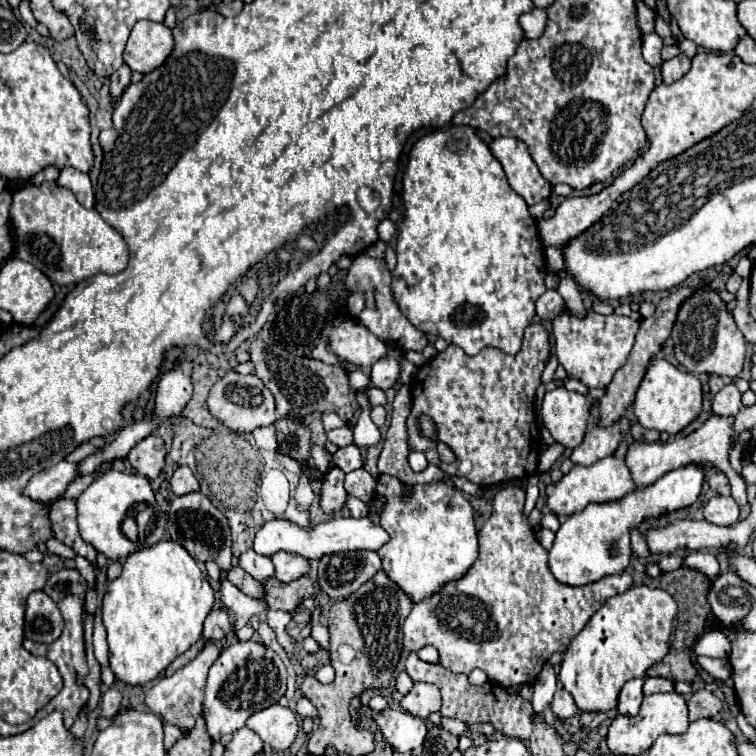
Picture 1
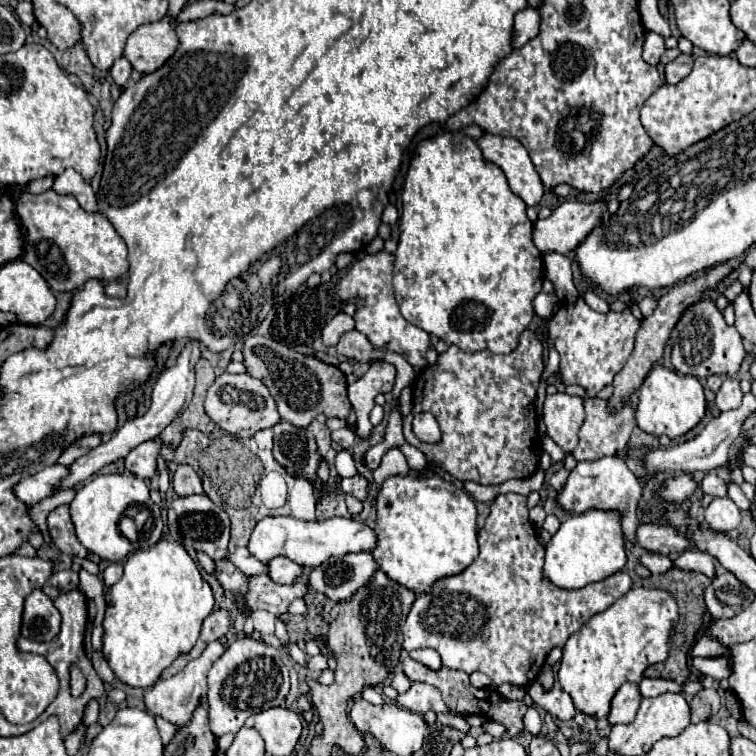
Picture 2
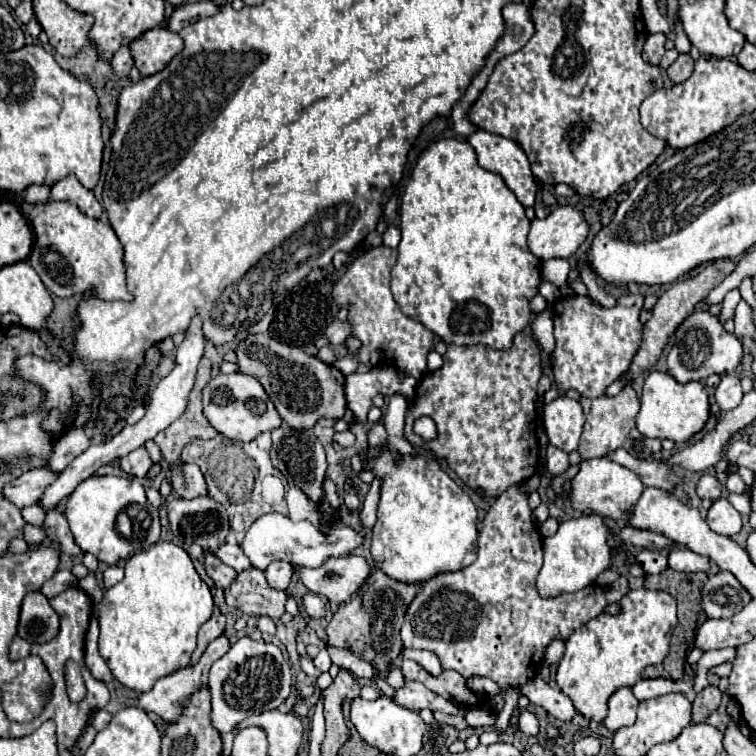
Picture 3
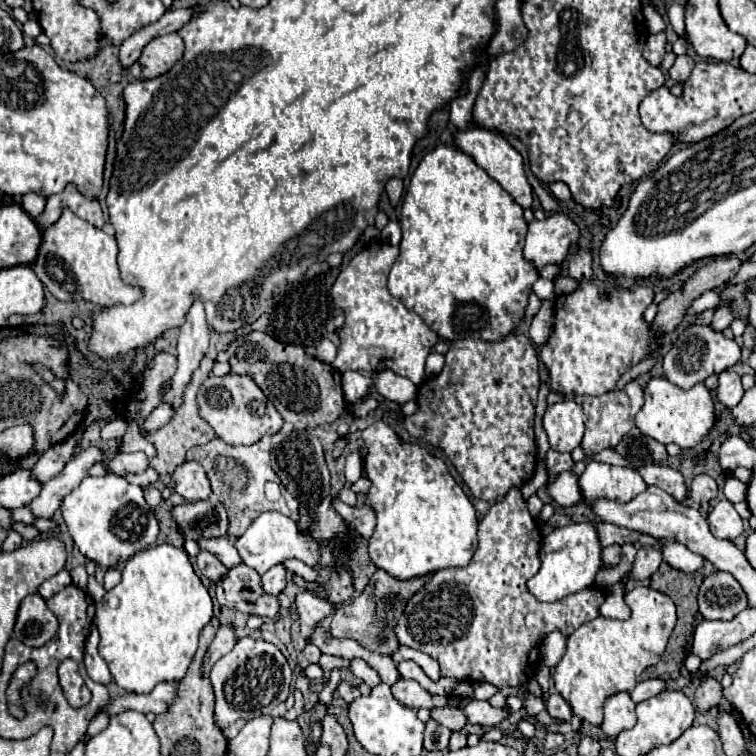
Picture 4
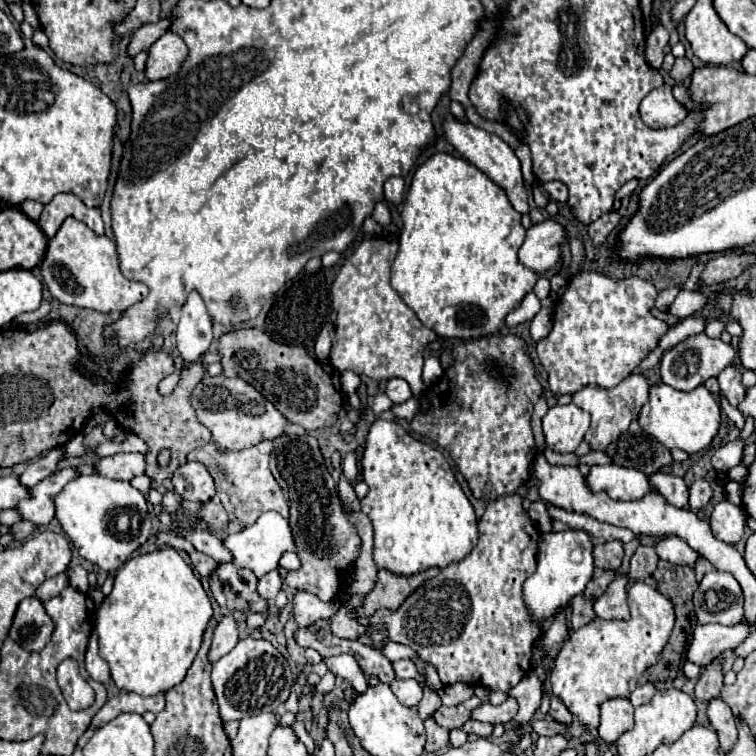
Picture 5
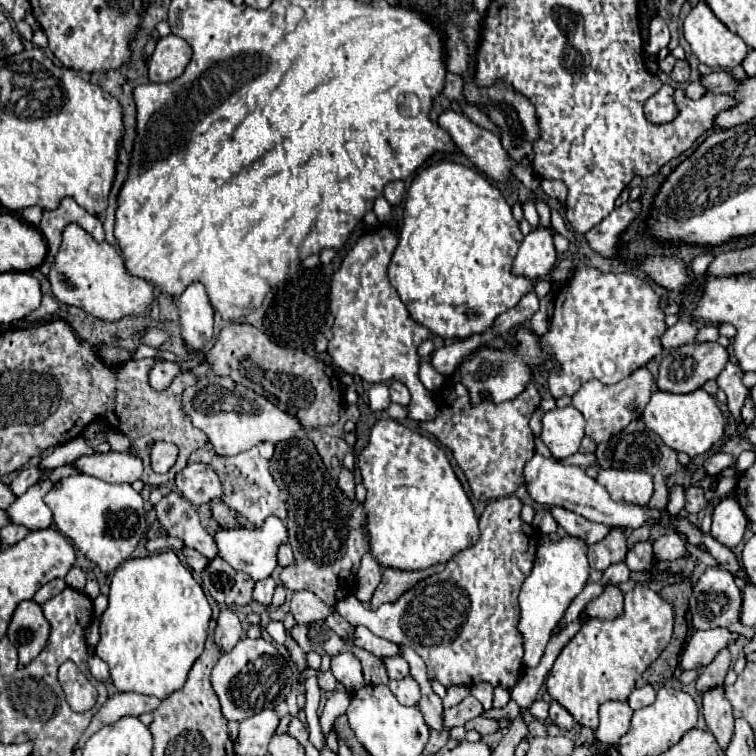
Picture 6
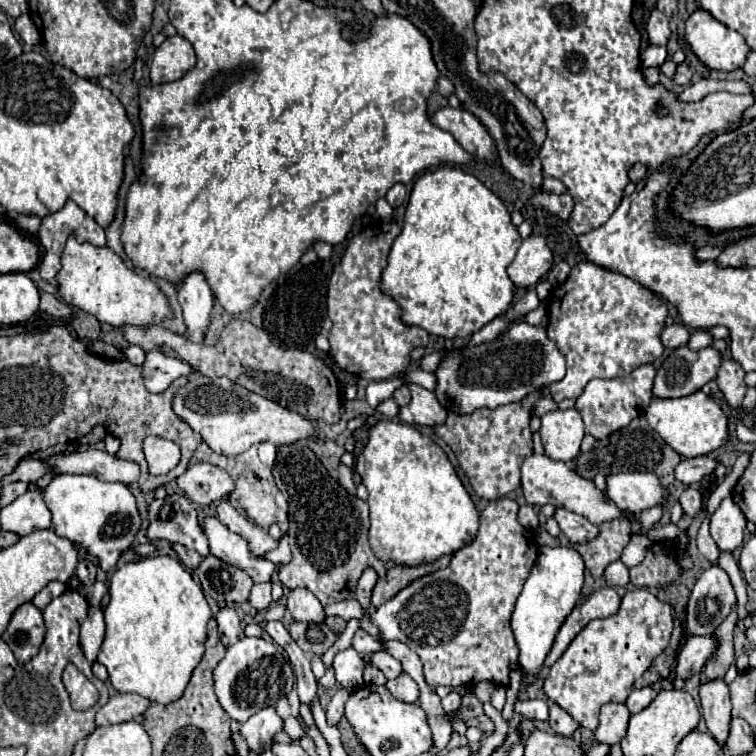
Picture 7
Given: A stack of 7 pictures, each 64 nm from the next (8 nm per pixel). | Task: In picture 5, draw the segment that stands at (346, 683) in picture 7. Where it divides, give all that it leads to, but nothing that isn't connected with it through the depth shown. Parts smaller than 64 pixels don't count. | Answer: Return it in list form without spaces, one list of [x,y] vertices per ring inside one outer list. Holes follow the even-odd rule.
[[[344,654],[344,656],[332,656],[332,658],[328,658],[326,664],[328,664],[328,670],[334,676],[346,680],[356,692],[364,692],[364,688],[368,688],[366,676],[364,676],[364,672],[358,666],[358,662],[356,662],[354,656],[348,656],[348,654]]]

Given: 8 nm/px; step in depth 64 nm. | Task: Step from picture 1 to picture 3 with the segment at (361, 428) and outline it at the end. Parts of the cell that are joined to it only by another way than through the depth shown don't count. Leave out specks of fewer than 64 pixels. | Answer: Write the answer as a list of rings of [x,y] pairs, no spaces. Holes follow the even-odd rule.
[[[378,366],[364,374],[354,372],[345,376],[344,390],[348,408],[354,412],[358,422],[365,423],[376,394],[402,394],[406,400],[412,400],[416,384],[414,378],[400,378],[398,370],[392,366]]]

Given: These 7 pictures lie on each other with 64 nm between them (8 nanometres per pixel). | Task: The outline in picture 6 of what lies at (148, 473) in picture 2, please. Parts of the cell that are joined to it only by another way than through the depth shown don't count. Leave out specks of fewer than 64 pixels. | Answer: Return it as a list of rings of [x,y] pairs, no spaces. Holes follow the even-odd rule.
[[[130,452],[80,456],[72,462],[72,466],[88,476],[96,476],[110,484],[132,484],[142,478],[142,460],[132,456]]]

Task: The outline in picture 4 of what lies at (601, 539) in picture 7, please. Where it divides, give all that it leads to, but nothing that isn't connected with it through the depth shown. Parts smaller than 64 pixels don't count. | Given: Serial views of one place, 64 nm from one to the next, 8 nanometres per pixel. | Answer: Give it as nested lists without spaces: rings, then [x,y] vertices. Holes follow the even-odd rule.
[[[612,544],[612,546],[602,548],[602,564],[604,564],[606,568],[616,566],[616,564],[620,562],[620,554],[622,554],[622,550],[620,550],[618,544]]]

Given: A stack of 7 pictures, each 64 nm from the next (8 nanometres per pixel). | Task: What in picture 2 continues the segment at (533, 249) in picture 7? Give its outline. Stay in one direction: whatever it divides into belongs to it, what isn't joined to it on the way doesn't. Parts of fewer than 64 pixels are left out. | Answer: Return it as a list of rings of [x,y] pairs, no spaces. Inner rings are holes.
[[[562,202],[546,220],[534,222],[532,240],[542,252],[570,254],[576,246],[590,234],[598,224],[598,216],[606,210],[606,202],[582,204],[582,202]]]

